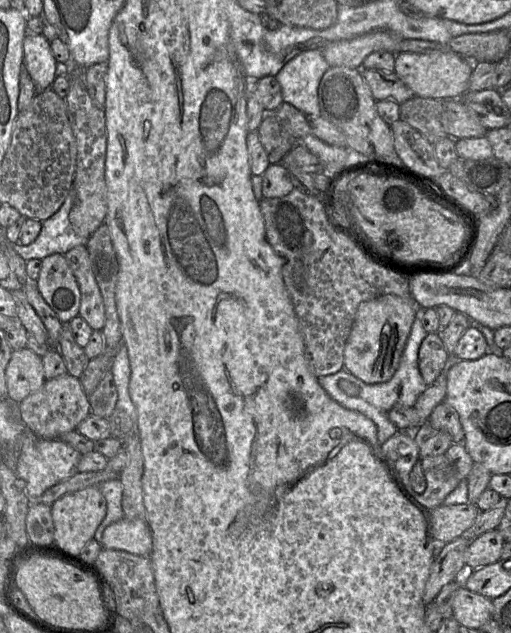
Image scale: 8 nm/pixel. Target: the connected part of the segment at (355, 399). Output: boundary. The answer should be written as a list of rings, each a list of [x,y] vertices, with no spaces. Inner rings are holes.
[[[417,307],[416,316],[402,353],[399,367],[389,381],[378,384],[366,384],[345,369],[334,374],[317,377],[319,384],[332,399],[346,409],[360,412],[376,424],[377,438],[381,445],[398,432],[397,427],[388,417],[389,411],[394,406],[413,407],[418,397],[428,387],[421,376],[418,366],[419,348],[428,334],[422,326],[422,317],[426,309],[428,308]]]

